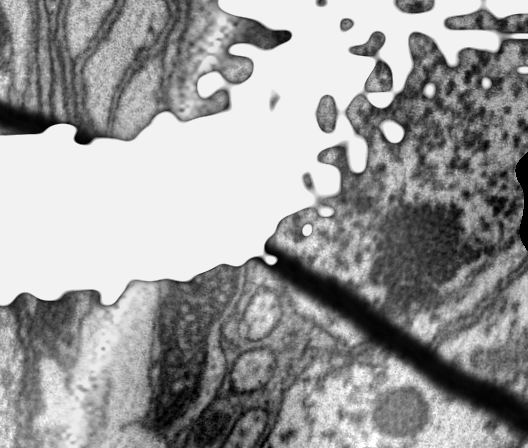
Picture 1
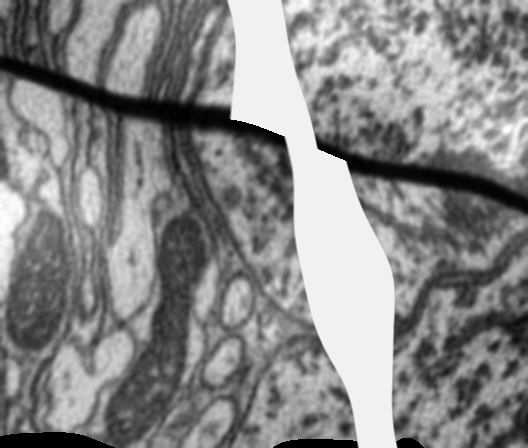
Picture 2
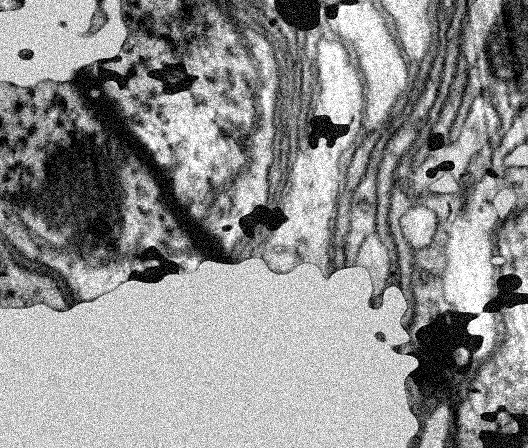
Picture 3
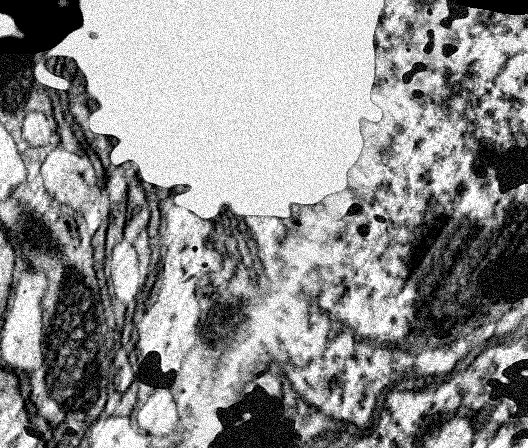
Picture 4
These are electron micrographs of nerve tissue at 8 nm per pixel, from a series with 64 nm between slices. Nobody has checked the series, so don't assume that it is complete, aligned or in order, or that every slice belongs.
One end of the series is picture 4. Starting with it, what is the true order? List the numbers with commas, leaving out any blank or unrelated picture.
4, 2, 3, 1

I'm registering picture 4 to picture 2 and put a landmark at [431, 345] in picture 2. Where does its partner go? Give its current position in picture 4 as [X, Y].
[400, 443]

